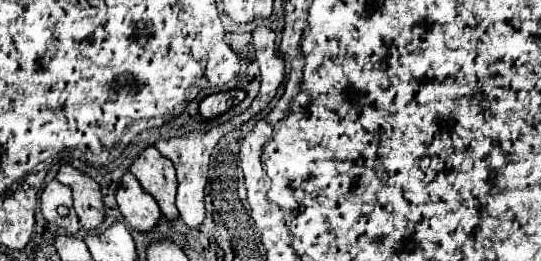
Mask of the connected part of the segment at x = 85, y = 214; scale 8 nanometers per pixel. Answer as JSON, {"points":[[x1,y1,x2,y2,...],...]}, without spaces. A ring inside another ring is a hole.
{"points":[[63,164,57,172,57,180,65,186,71,186,73,190,73,208,79,216,79,222,83,228,93,230,103,222,105,210,103,210,103,198,99,184,87,176,85,172,79,172,71,164]]}

